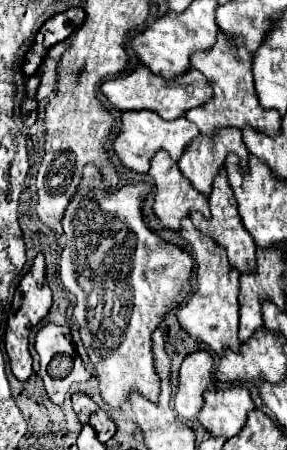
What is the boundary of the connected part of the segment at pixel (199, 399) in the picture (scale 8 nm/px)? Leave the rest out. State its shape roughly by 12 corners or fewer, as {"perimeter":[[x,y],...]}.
{"perimeter":[[209,352],[189,354],[179,368],[175,410],[193,420],[213,388]]}

